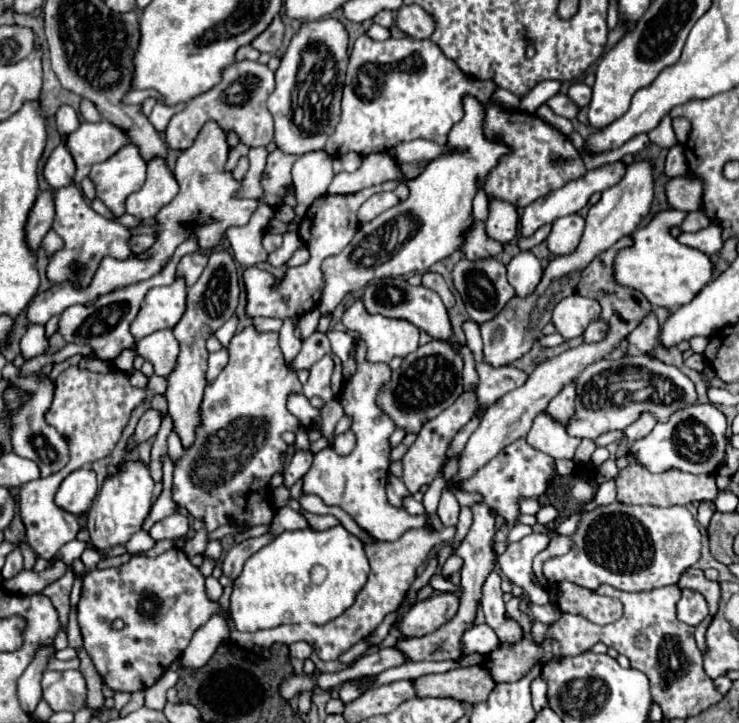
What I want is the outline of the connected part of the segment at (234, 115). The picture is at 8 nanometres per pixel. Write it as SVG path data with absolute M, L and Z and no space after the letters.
M251 60L235 62L231 68L227 68L227 72L223 72L223 80L215 88L211 88L203 96L195 96L195 100L189 100L185 110L177 112L169 120L165 128L167 146L171 150L191 148L197 134L209 120L217 122L217 126L225 134L235 132L239 136L239 142L243 142L249 148L267 146L273 140L273 116L267 112L265 102L273 90L275 90L275 76L267 66Z

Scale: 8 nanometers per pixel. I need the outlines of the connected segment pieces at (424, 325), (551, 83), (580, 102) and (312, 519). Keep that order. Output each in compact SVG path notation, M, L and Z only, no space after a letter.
M383 278L383 280L375 280L367 286L367 290L363 294L363 302L365 302L367 312L383 314L387 318L397 318L397 320L409 320L419 330L427 332L431 338L451 342L451 346L455 350L459 350L459 344L453 340L453 328L451 328L451 322L447 316L447 308L441 302L437 292L433 292L425 286L411 286L407 280L401 280L401 278Z
M545 80L539 82L533 90L529 90L523 98L521 98L521 110L523 112L535 112L541 104L545 104L551 96L555 96L559 92L559 82L557 80Z
M575 82L575 84L569 88L567 96L573 100L573 104L575 104L577 108L583 108L583 106L587 106L587 104L591 102L591 88L585 86L583 82Z
M308 511L304 512L304 517L310 526L316 530L326 530L340 524L338 519L332 515L315 515Z

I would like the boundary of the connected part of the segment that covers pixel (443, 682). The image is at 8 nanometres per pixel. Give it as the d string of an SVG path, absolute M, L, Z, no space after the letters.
M483 662L443 674L421 676L413 680L413 686L417 698L453 698L457 702L475 706L487 700L495 684L491 684L491 676L487 676L487 662Z

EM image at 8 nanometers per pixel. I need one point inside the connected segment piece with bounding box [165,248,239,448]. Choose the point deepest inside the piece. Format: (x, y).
(211, 301)

